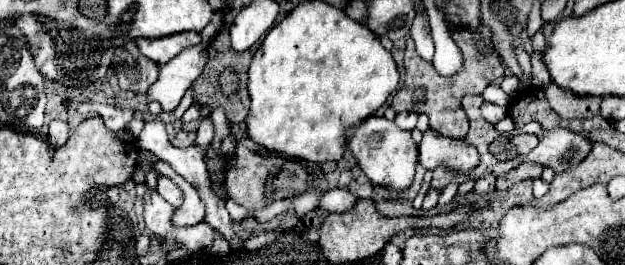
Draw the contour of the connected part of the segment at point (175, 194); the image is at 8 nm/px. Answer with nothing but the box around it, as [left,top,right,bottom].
[156,176,182,208]

